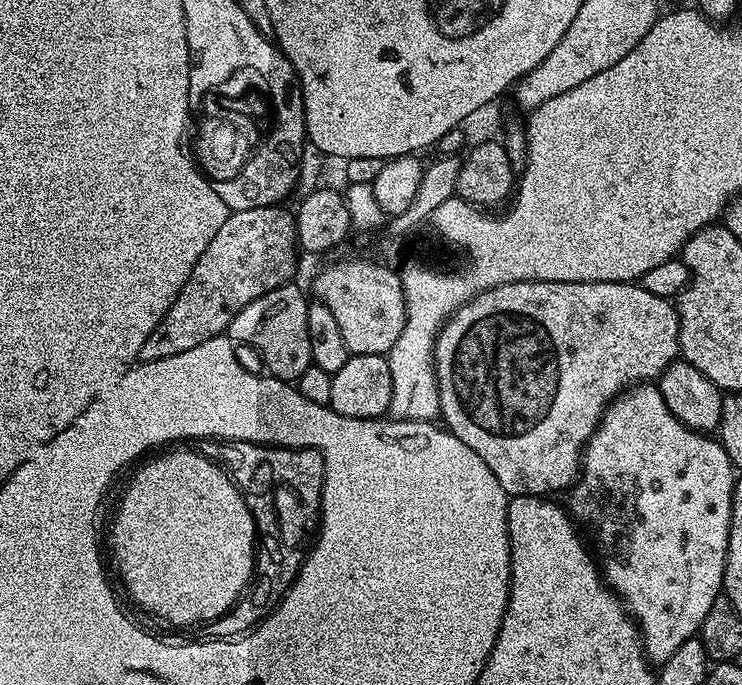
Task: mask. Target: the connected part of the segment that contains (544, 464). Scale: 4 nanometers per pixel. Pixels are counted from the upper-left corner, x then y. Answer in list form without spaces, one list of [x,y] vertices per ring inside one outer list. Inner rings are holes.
[[[516,280],[513,284],[503,284],[497,288],[491,288],[485,292],[479,292],[477,296],[470,302],[466,302],[458,309],[455,314],[449,318],[443,326],[440,327],[440,333],[436,336],[436,349],[434,350],[434,358],[436,359],[436,381],[438,382],[438,394],[440,395],[440,416],[442,417],[443,427],[453,432],[462,442],[466,442],[466,446],[470,446],[472,450],[488,466],[490,470],[494,470],[494,476],[498,478],[498,482],[502,482],[502,490],[506,490],[509,497],[514,496],[547,496],[551,497],[552,492],[563,493],[565,490],[571,489],[576,483],[580,469],[582,467],[582,453],[584,447],[588,444],[588,439],[596,432],[600,421],[604,419],[604,409],[621,395],[625,390],[641,383],[655,381],[668,366],[673,364],[680,356],[680,313],[677,305],[672,300],[663,300],[658,298],[658,294],[650,294],[650,290],[646,290],[639,283],[629,282],[626,284],[615,284],[614,282],[546,282],[545,280]]]

